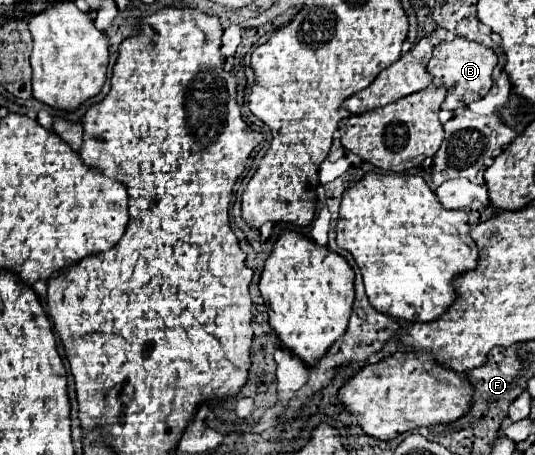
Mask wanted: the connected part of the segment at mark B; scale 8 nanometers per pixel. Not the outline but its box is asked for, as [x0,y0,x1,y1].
[426,37,498,111]

